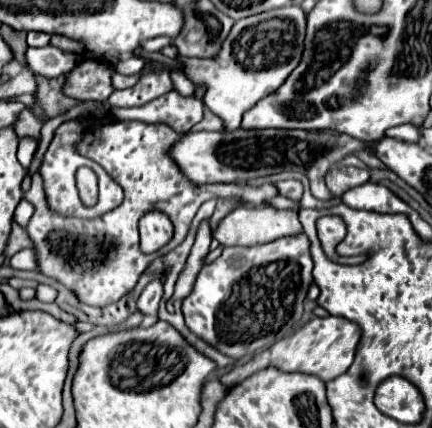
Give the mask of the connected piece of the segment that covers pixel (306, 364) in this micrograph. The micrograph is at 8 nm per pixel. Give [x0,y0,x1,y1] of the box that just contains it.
[221,315,361,387]

